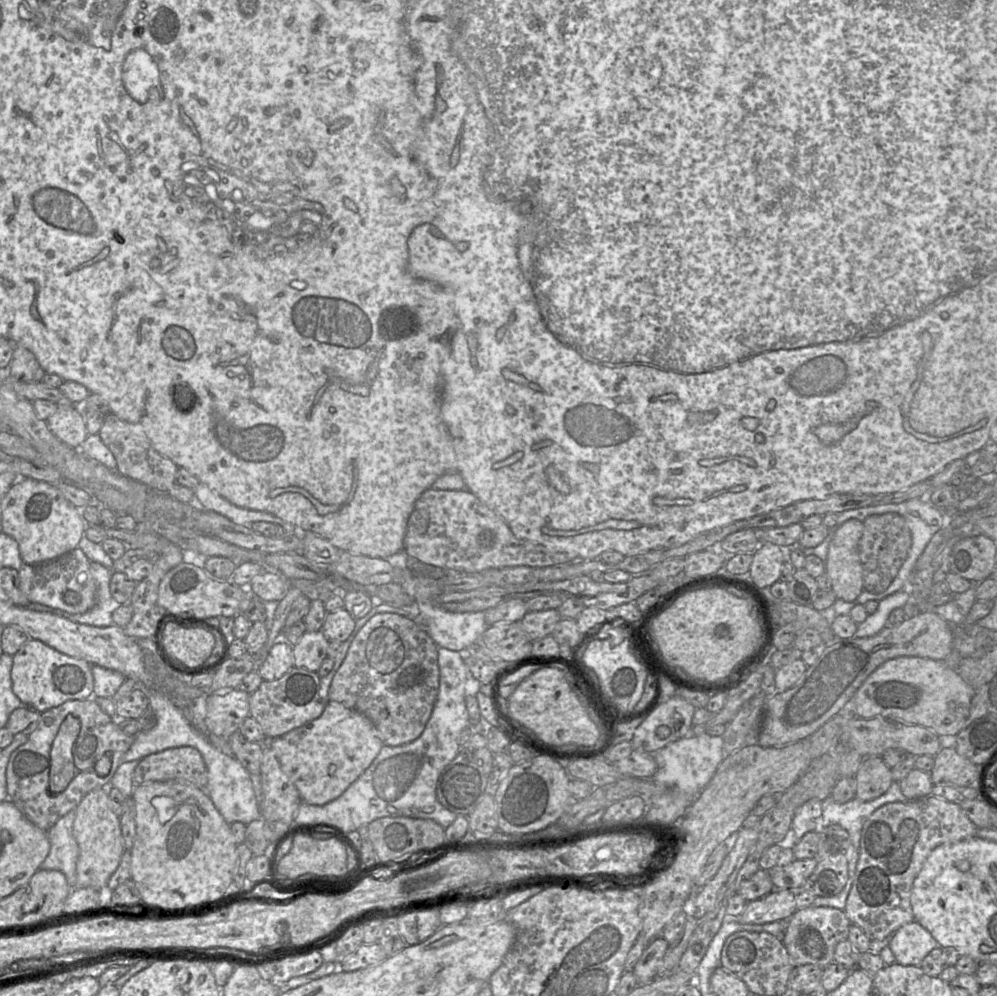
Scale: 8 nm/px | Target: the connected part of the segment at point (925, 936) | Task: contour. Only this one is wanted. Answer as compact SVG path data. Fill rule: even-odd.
M913 920L893 933L888 947L895 956L896 963L918 967L939 944L928 930Z

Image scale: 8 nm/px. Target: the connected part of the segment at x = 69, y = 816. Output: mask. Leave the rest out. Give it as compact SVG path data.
M75 809L70 810L47 831L50 851L40 866L40 869L61 871L72 888L75 886L79 855L79 847L72 832L75 816Z

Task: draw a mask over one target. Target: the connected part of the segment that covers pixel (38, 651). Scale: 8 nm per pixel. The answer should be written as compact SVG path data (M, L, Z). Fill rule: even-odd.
M29 639L13 655L11 669L12 690L22 702L42 713L67 700L85 700L93 697L94 680L91 666L82 659L67 656L43 642Z

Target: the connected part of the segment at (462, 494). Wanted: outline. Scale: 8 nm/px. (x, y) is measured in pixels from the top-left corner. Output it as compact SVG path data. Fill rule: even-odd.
M429 488L426 491L424 491L421 496L417 499L415 505L414 505L414 509L408 519L408 524L407 524L407 529L406 529L406 535L404 538L404 543L403 543L403 557L405 558L410 558L412 560L415 561L419 561L421 563L425 563L427 565L433 565L437 568L441 568L443 570L455 570L455 571L460 571L460 572L465 572L465 573L477 573L486 569L491 569L491 568L504 568L504 567L516 567L516 566L529 566L529 567L548 567L548 566L553 566L553 565L558 565L558 564L564 564L564 563L568 563L571 561L577 561L577 560L571 560L570 557L563 553L563 552L558 552L558 551L551 551L549 550L547 547L545 547L544 545L541 545L539 543L534 543L531 542L529 540L525 540L525 539L520 539L517 538L513 532L511 531L511 529L508 527L508 525L505 523L505 521L498 515L496 514L494 511L492 511L490 508L488 508L485 504L483 504L471 491L469 490L437 490L434 488Z

